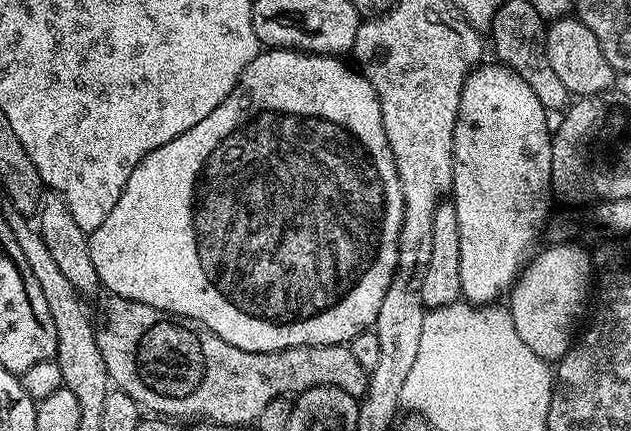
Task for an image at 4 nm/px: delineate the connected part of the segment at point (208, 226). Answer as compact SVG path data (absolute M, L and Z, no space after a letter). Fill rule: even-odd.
M264 49L243 69L243 75L239 77L239 83L233 88L233 92L229 92L229 96L225 96L225 100L217 104L217 108L213 108L213 112L209 112L209 116L201 120L201 124L193 124L189 132L181 132L181 136L169 140L169 144L161 144L161 148L153 148L153 152L149 152L149 156L145 156L145 160L141 160L141 164L133 168L133 176L129 176L117 204L113 204L113 212L105 216L105 224L101 224L101 228L93 231L87 239L89 256L93 256L93 268L97 268L100 287L114 297L128 298L134 302L149 304L153 308L161 308L170 314L180 314L197 320L205 324L205 328L221 336L221 340L249 352L273 352L294 346L316 346L317 344L341 346L350 343L351 338L363 330L372 329L377 320L377 312L381 312L381 300L385 300L385 292L399 266L399 233L403 223L403 197L401 196L401 180L397 176L397 164L393 160L393 152L385 136L385 124L381 120L381 104L377 100L377 92L373 92L369 80L365 80L358 69L350 65L347 67L343 62L346 61L342 57L330 54L304 54L301 50Z

